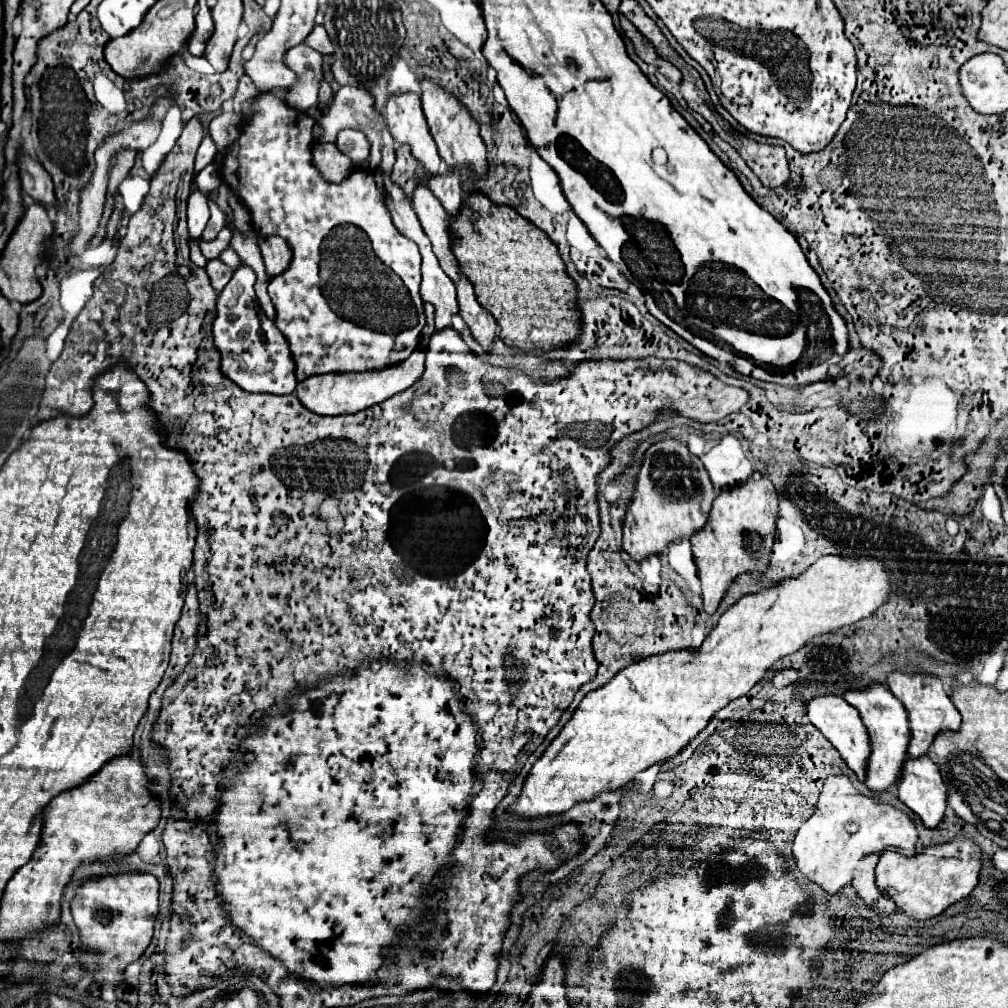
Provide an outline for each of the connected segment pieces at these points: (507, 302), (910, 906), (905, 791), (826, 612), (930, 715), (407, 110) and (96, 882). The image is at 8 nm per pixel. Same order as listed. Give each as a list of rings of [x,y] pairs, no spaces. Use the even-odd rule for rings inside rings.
[[[480,191],[466,193],[458,215],[450,217],[452,251],[458,259],[460,271],[474,285],[476,297],[484,309],[488,309],[502,327],[500,337],[522,351],[548,351],[558,345],[566,345],[578,335],[580,317],[574,311],[576,283],[568,277],[566,267],[558,255],[558,247],[548,239],[544,231],[520,217],[512,207],[498,207]]]
[[[960,833],[952,841],[930,845],[912,857],[892,849],[880,853],[880,861],[876,865],[876,885],[896,901],[900,911],[908,913],[916,921],[924,921],[940,915],[948,905],[968,897],[978,883],[980,867],[982,851],[978,843],[970,835]]]
[[[908,759],[896,781],[900,801],[920,815],[926,827],[938,827],[946,809],[946,787],[932,759]]]
[[[824,555],[820,557],[814,565],[810,565],[804,573],[800,573],[798,577],[790,577],[790,579],[782,579],[778,581],[776,585],[768,587],[768,589],[762,589],[758,593],[750,593],[750,595],[744,595],[738,603],[734,603],[718,621],[718,625],[708,633],[708,637],[704,639],[704,643],[700,645],[698,651],[692,651],[692,649],[680,649],[680,651],[668,651],[668,653],[660,653],[660,655],[652,655],[652,657],[646,657],[642,661],[636,661],[628,667],[624,667],[622,671],[618,671],[604,687],[600,689],[594,689],[590,691],[588,695],[584,695],[584,699],[580,701],[580,705],[576,707],[576,711],[572,713],[572,719],[564,725],[564,729],[560,731],[560,735],[548,745],[548,749],[542,753],[542,757],[532,765],[528,777],[524,779],[524,785],[522,785],[522,791],[520,795],[516,797],[516,801],[508,807],[508,813],[512,815],[520,815],[520,817],[548,817],[548,815],[556,815],[556,813],[564,813],[568,809],[572,809],[574,805],[582,803],[582,801],[592,801],[594,797],[598,797],[600,793],[612,793],[612,791],[618,791],[620,787],[632,783],[634,775],[648,769],[650,765],[656,765],[656,763],[666,763],[670,761],[672,757],[676,757],[706,725],[708,721],[712,719],[714,713],[718,713],[720,709],[724,709],[730,701],[746,695],[764,675],[766,671],[782,657],[790,655],[790,653],[796,653],[798,649],[802,649],[810,639],[818,637],[818,635],[824,635],[824,633],[830,633],[830,631],[836,631],[840,627],[846,627],[850,623],[856,623],[864,617],[870,617],[878,607],[882,607],[882,603],[886,603],[890,595],[890,567],[886,565],[886,561],[880,561],[880,559],[852,559],[852,557],[842,557],[842,555]]]
[[[900,669],[892,671],[888,675],[888,689],[902,701],[904,709],[908,711],[908,721],[910,721],[910,745],[908,745],[908,755],[910,757],[920,757],[926,755],[930,743],[934,741],[936,733],[940,731],[956,731],[960,727],[960,711],[954,707],[950,701],[948,693],[944,691],[940,679],[930,673],[904,673]]]
[[[408,91],[400,95],[390,95],[384,117],[392,137],[400,145],[408,143],[412,155],[426,167],[428,173],[436,175],[442,171],[442,159],[438,155],[438,149],[434,147],[434,139],[422,113],[420,97],[416,93]]]
[[[122,871],[104,877],[90,877],[80,883],[72,899],[72,917],[82,935],[82,947],[92,955],[82,957],[98,985],[122,983],[122,971],[134,963],[150,945],[158,915],[158,879],[152,873]]]

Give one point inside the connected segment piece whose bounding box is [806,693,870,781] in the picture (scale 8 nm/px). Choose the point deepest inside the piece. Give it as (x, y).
(839, 722)

